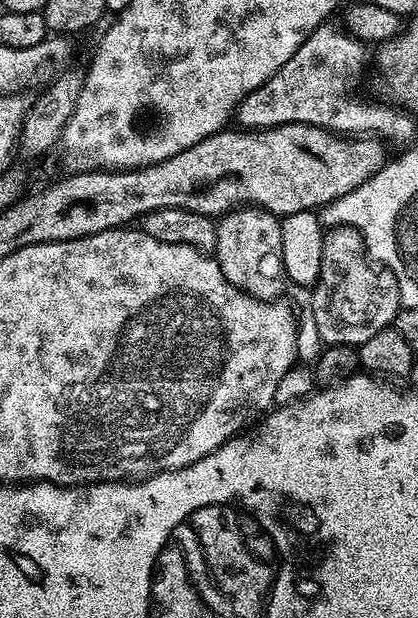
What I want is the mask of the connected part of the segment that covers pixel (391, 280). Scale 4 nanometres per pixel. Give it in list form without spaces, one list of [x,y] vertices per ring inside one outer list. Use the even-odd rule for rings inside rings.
[[[336,226],[325,235],[320,278],[311,289],[314,323],[325,345],[359,346],[370,342],[383,328],[395,325],[402,307],[398,284],[392,272],[376,272],[375,267],[356,229]]]

